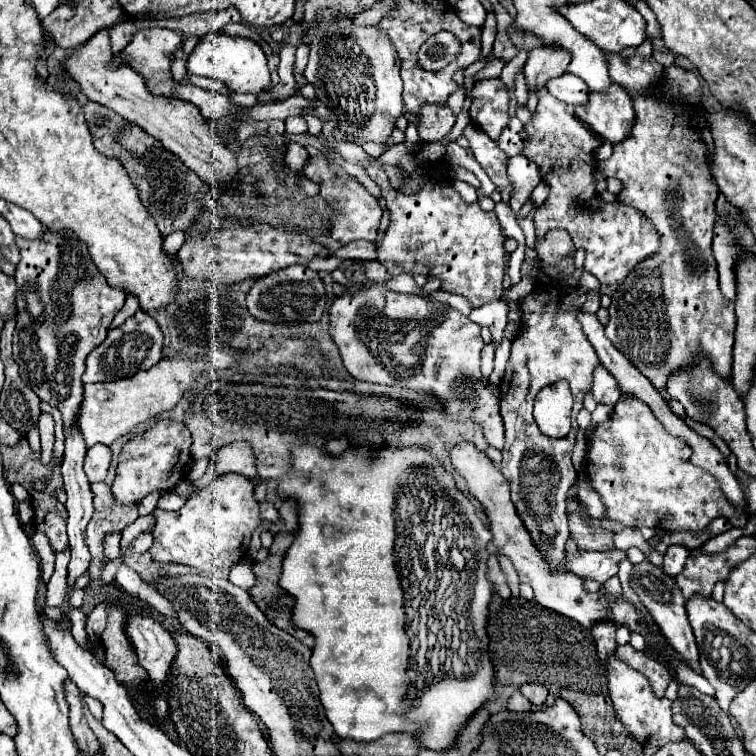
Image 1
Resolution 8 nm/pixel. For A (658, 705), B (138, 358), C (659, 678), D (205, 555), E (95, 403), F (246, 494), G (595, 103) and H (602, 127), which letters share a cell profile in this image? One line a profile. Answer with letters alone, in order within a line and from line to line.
A
B
C
D F
E
G H

